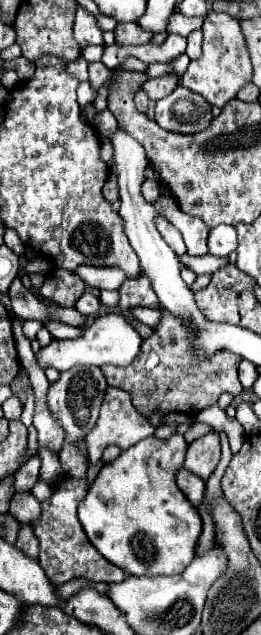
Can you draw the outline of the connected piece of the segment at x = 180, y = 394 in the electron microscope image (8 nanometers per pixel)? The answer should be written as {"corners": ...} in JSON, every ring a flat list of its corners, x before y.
{"corners":[[165,308,161,310,161,318,163,320,153,328,153,334,143,339,139,356,129,366,101,366,107,384,129,392,139,414,149,416,153,412,179,412,195,416,203,408,215,404,223,392,229,392,233,396,243,392,243,386,237,378,237,368,243,360,241,356,235,356,233,352,219,352,209,358,195,358,195,344,191,344,191,330,187,328,187,324,171,316,171,312,165,312]]}

